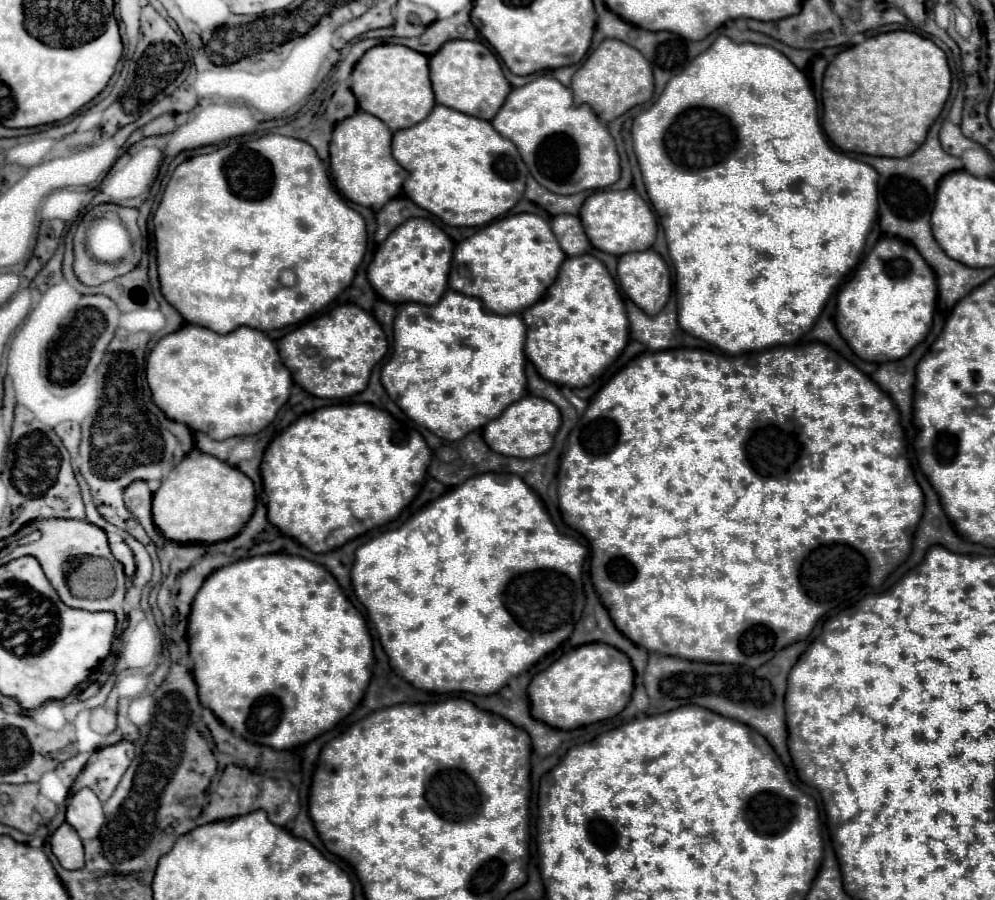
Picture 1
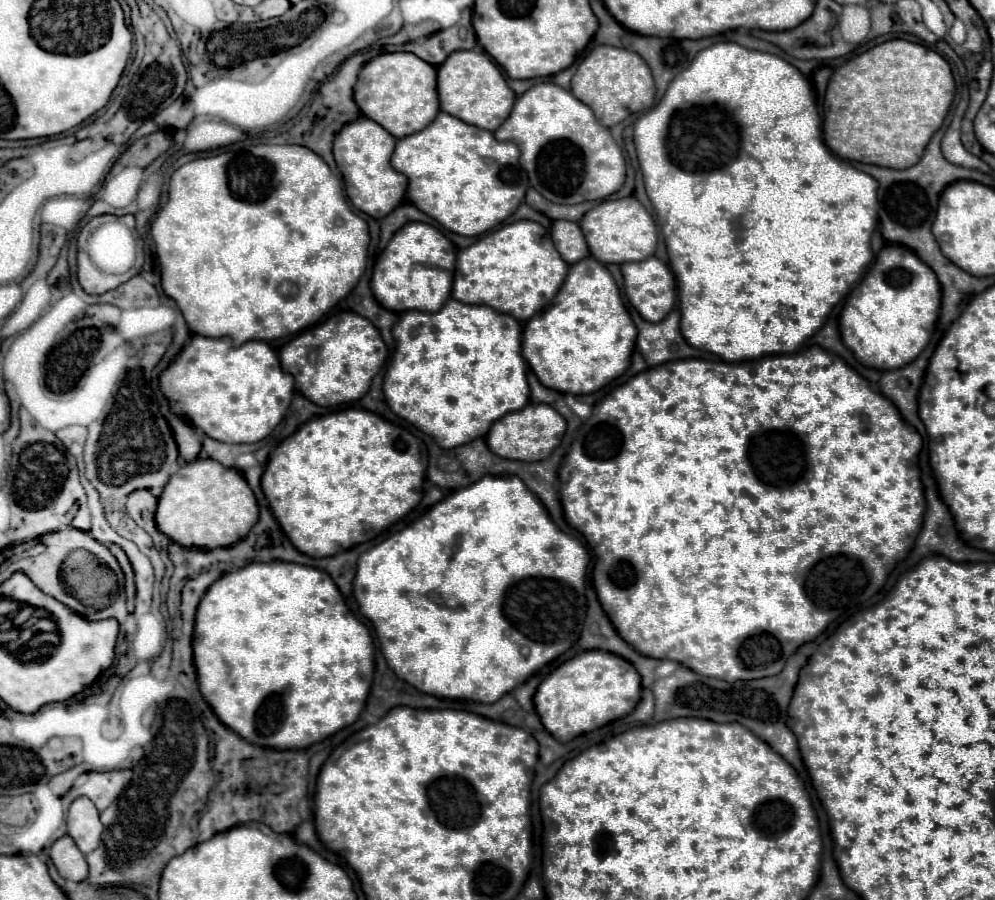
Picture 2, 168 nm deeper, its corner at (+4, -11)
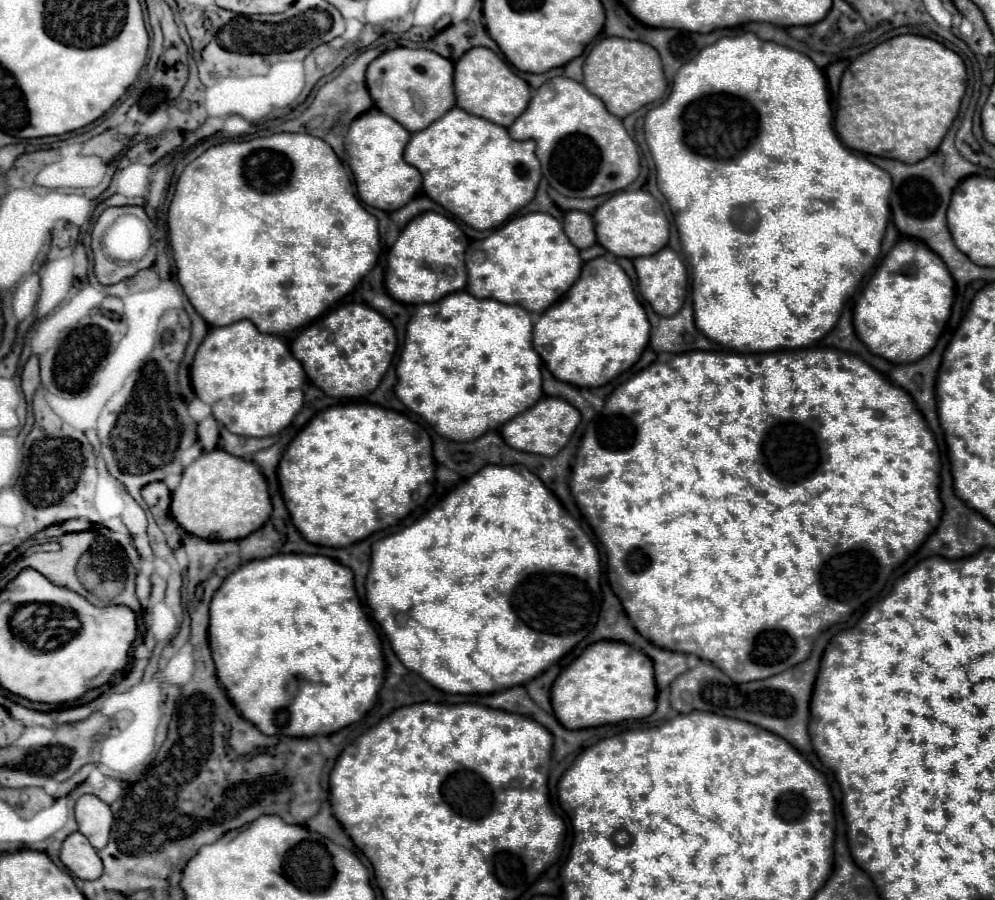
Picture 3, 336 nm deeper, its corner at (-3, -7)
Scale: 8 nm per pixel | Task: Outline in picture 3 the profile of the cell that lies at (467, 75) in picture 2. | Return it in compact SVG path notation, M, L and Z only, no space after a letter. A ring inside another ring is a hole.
M474 47L456 61L454 91L456 105L460 109L484 117L502 127L510 127L516 121L516 117L528 107L530 101L530 85L522 77L518 77L500 55L486 47Z

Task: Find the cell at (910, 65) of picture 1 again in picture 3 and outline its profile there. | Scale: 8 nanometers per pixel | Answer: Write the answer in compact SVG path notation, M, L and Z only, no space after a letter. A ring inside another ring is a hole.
M898 35L860 55L840 83L836 131L854 151L916 163L940 145L966 91L966 67L958 53L920 35Z

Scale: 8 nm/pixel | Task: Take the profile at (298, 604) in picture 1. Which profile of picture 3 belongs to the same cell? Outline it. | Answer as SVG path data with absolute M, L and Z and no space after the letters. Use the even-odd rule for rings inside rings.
M288 553L288 555L272 555L266 559L254 559L238 567L216 591L210 603L210 629L208 629L210 649L216 663L218 681L226 689L230 701L236 705L240 715L254 723L262 733L266 735L290 735L290 737L314 737L314 735L330 735L336 733L358 719L362 719L376 703L378 691L384 681L384 659L380 649L380 639L364 615L356 589L354 589L354 575L346 565L340 565L338 561L324 557L324 555L300 555L300 553Z

